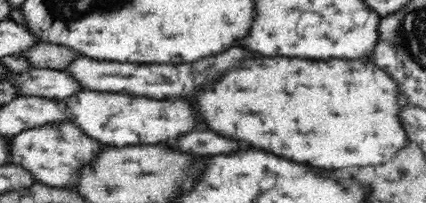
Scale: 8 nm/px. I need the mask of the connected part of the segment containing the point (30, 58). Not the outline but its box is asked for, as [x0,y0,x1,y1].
[17,43,77,71]

